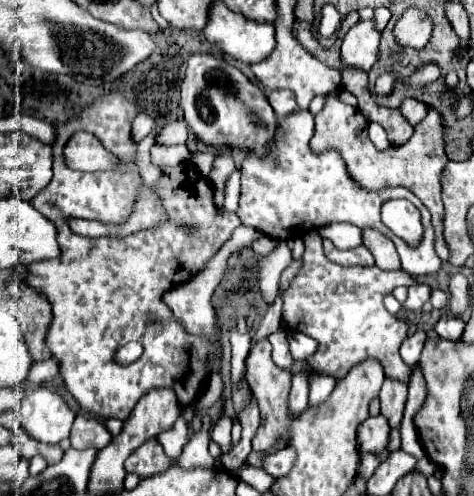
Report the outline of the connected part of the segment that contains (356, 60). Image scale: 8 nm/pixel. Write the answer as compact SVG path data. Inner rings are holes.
M374 19L359 21L346 34L341 46L341 58L344 65L362 69L370 73L372 65L378 61L380 31L374 27Z

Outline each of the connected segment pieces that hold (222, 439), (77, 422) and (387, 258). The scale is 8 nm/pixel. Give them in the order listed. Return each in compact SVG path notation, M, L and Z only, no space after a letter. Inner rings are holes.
M220 417L220 421L216 423L212 431L212 440L222 449L222 455L228 453L232 449L232 437L230 437L230 429L232 429L232 419L230 417Z
M78 415L74 419L72 431L70 431L70 441L74 449L88 449L88 447L102 449L108 445L110 439L112 435L108 433L104 421L88 415Z
M374 229L364 231L364 245L374 255L376 265L382 270L394 270L400 268L400 257L396 253L394 243L384 237L382 233L376 233Z

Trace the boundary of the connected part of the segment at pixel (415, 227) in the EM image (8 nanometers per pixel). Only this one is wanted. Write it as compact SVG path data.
M390 199L382 205L382 223L410 247L418 247L424 235L420 211L408 199Z

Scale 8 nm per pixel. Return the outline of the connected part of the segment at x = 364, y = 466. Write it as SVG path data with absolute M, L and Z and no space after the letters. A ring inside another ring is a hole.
M360 453L360 471L358 477L360 479L370 479L370 475L374 473L374 469L378 467L378 459L376 455L368 455L368 453Z

